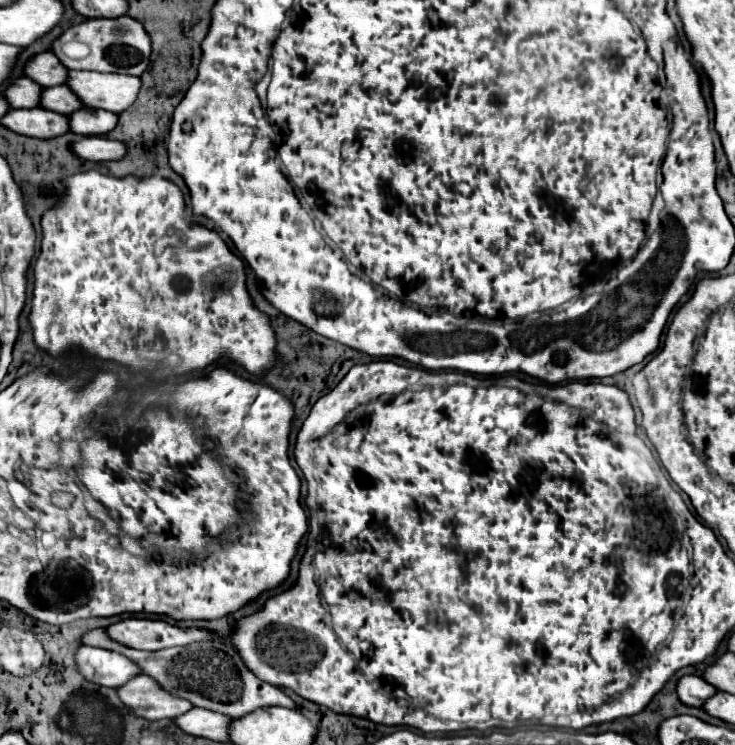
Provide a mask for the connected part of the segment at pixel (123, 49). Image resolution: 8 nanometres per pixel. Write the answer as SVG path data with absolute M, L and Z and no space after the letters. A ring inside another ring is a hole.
M120 16L120 18L98 18L98 20L88 20L84 24L78 24L64 32L52 46L52 52L62 60L62 64L70 70L98 70L98 72L118 72L118 74L130 74L130 76L140 76L148 66L150 66L150 54L152 54L152 40L150 34L146 32L144 24L130 18L130 16ZM66 40L80 40L90 46L90 56L82 60L72 60L64 56L62 44Z

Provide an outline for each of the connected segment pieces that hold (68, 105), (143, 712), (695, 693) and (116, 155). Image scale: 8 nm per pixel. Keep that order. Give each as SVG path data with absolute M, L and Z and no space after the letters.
M66 84L46 88L42 92L42 106L48 110L54 110L54 112L62 112L62 114L72 114L72 112L84 108L82 100L78 100L78 96L74 96L72 88Z
M140 674L140 678L132 678L124 686L118 688L118 694L126 706L134 710L134 714L146 720L160 718L178 718L194 708L192 702L184 698L176 698L166 692L154 678Z
M682 676L680 682L678 682L676 692L678 692L678 698L686 706L702 706L718 690L712 684L708 684L704 678L700 678L700 676Z
M86 136L74 144L74 152L84 160L120 160L126 154L126 144L102 136Z

